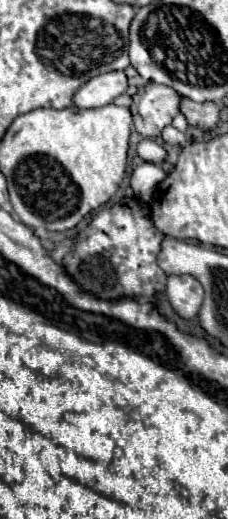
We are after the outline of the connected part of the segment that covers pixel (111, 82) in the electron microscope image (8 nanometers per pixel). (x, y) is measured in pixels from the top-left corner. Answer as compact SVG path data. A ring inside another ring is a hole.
M108 72L98 74L90 82L86 82L76 94L74 104L78 108L98 108L110 104L116 96L124 94L128 88L128 80L124 72Z

